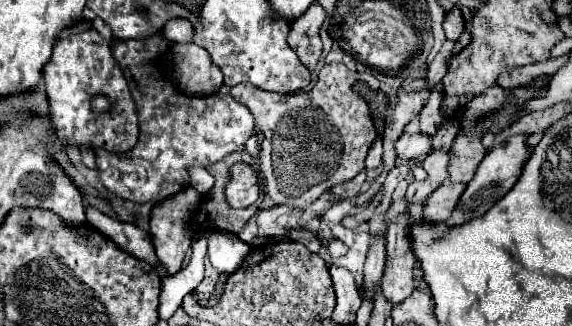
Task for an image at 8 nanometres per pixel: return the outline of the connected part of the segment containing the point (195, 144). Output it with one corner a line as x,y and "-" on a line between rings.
162,31
148,39
128,39
124,45
128,51
118,65
136,103
140,137
126,153
96,149
98,177
110,193
126,201
158,203
190,185
190,167
208,167
234,151
244,151
244,143
254,133
254,115
230,93
196,97
174,87
160,69
160,61
172,45
162,37

